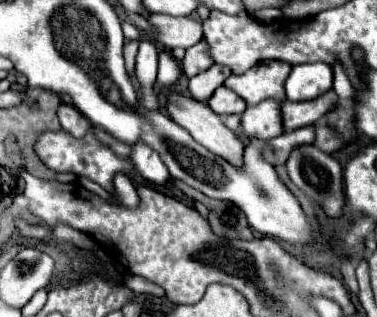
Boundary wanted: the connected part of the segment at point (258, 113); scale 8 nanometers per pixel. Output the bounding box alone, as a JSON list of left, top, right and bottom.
[242,99,284,139]

